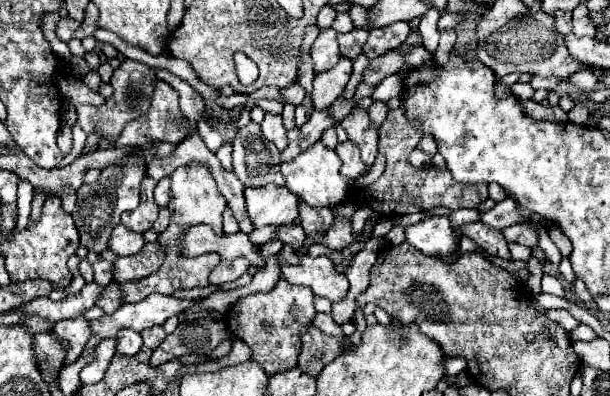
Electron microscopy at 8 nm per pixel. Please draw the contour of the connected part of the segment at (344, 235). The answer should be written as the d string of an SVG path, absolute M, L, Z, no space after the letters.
M335 214L335 224L333 224L333 228L331 228L327 234L323 234L323 236L307 238L307 240L305 240L305 246L311 246L311 242L321 242L321 244L325 244L325 246L329 246L329 248L333 248L333 250L341 250L341 248L349 246L351 242L355 242L355 238L353 238L353 234L351 234L351 222L349 222L349 220L341 220L341 218L337 218L337 214Z

